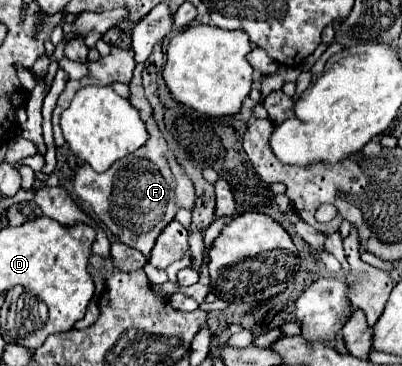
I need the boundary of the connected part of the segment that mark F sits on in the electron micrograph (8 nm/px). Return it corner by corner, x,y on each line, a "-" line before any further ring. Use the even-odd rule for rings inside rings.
143,65
135,67
133,79
129,83
129,103
141,113
141,119
149,131
149,141
135,151
137,159
119,159
119,163
111,165
109,171
97,173
89,165
83,165
75,175
75,193
91,205
95,217
125,245
139,249
145,257
149,257
155,239
167,227
167,223
175,217
179,207
191,209
195,205
195,191
191,179
175,161
171,149
167,147
163,135
159,133
153,117
151,105
145,99
143,83
141,83

